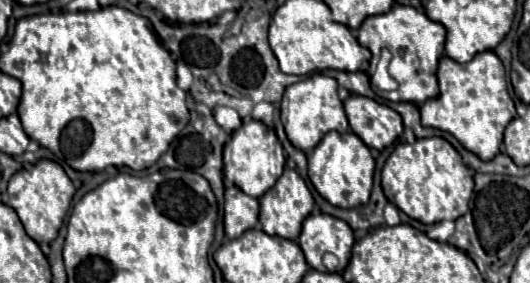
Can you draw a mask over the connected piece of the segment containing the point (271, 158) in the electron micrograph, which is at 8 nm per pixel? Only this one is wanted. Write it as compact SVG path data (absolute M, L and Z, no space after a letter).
M245 118L241 128L237 128L223 146L223 162L225 162L223 172L235 186L239 186L245 194L253 198L261 198L283 173L286 157L273 128L259 120Z

